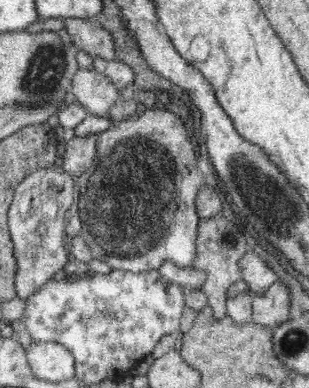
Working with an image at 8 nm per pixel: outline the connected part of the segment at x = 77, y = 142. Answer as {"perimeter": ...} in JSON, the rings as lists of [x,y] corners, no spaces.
{"perimeter":[[[70,134],[65,139],[62,168],[71,175],[80,175],[94,160],[96,135],[78,137]]]}

